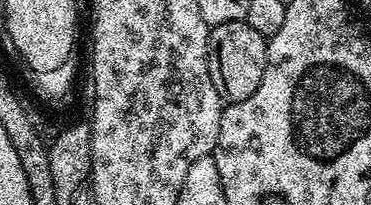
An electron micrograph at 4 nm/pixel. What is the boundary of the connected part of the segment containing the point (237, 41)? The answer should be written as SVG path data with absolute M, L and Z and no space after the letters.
M242 19L216 23L210 28L207 37L207 64L209 77L217 89L220 99L228 104L245 101L245 97L253 97L257 93L257 85L261 85L261 77L265 77L267 68L268 36L257 33L253 25Z

